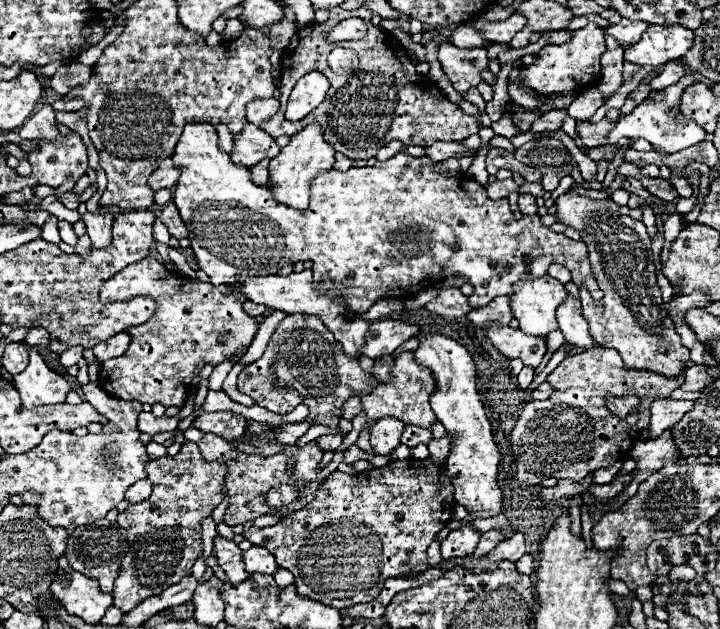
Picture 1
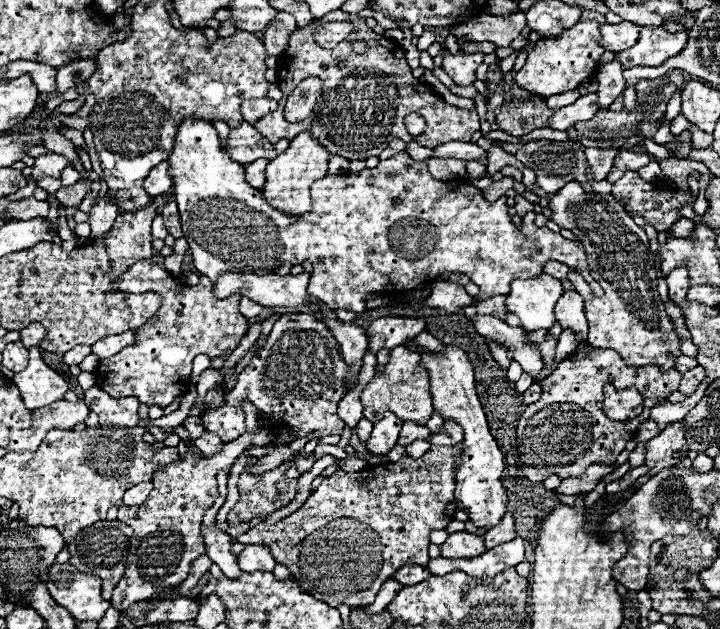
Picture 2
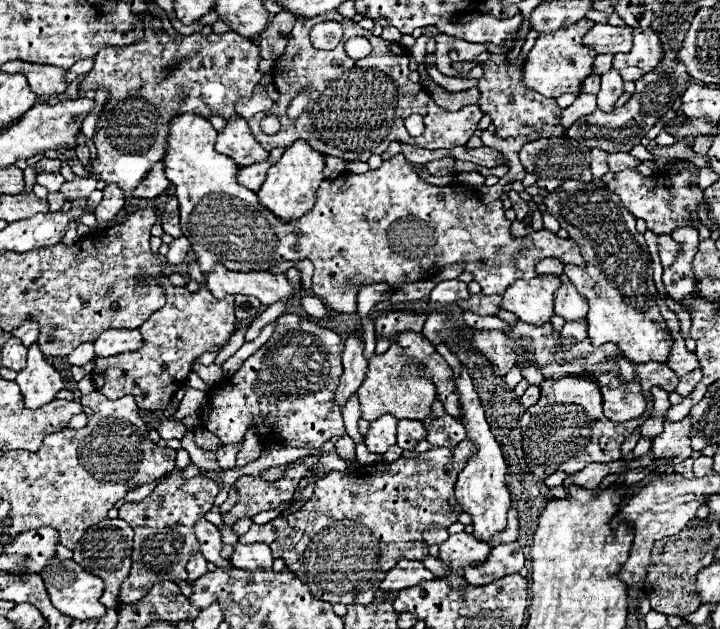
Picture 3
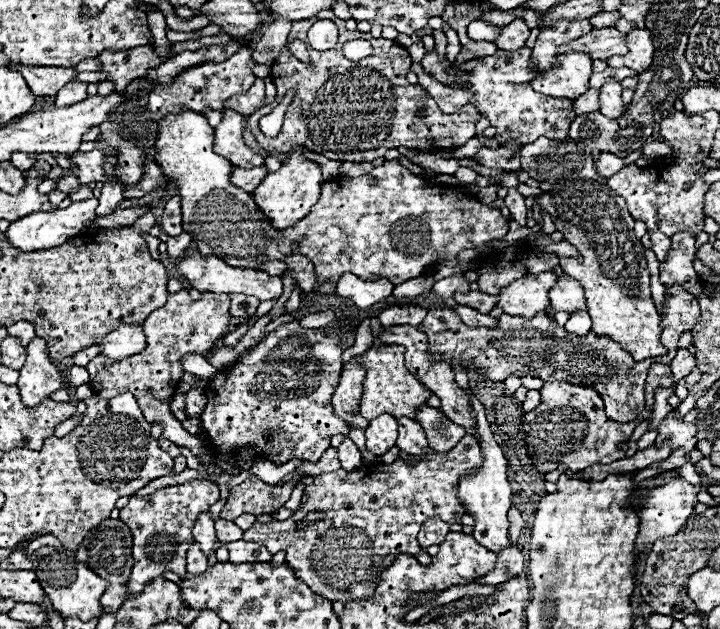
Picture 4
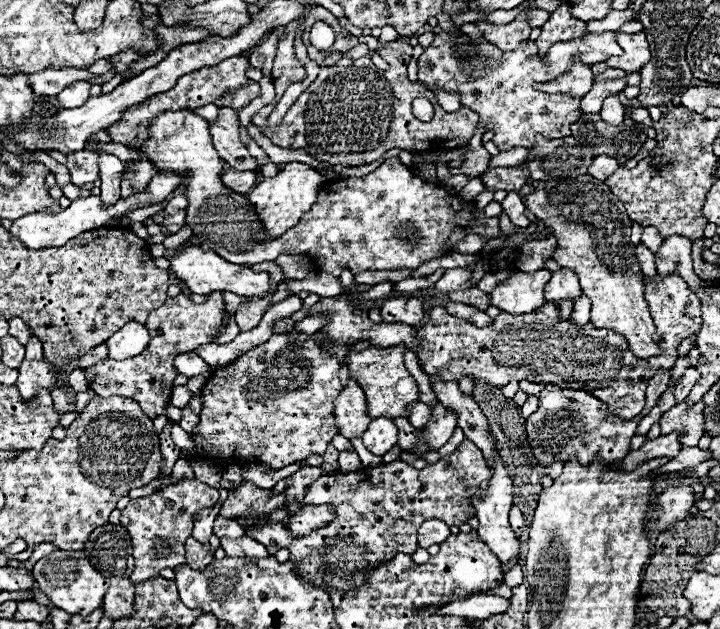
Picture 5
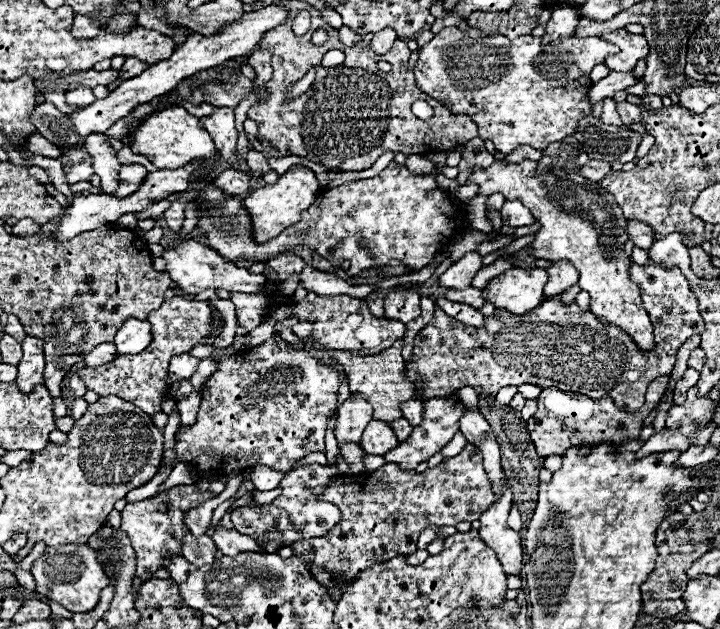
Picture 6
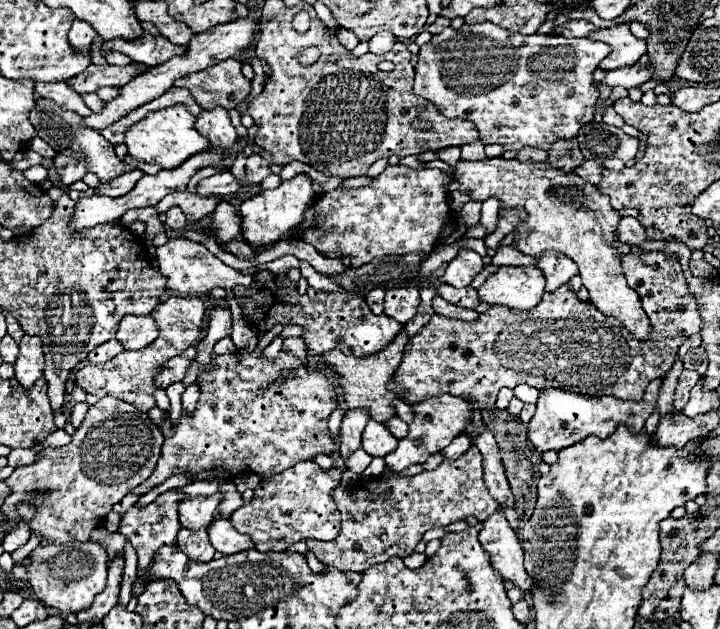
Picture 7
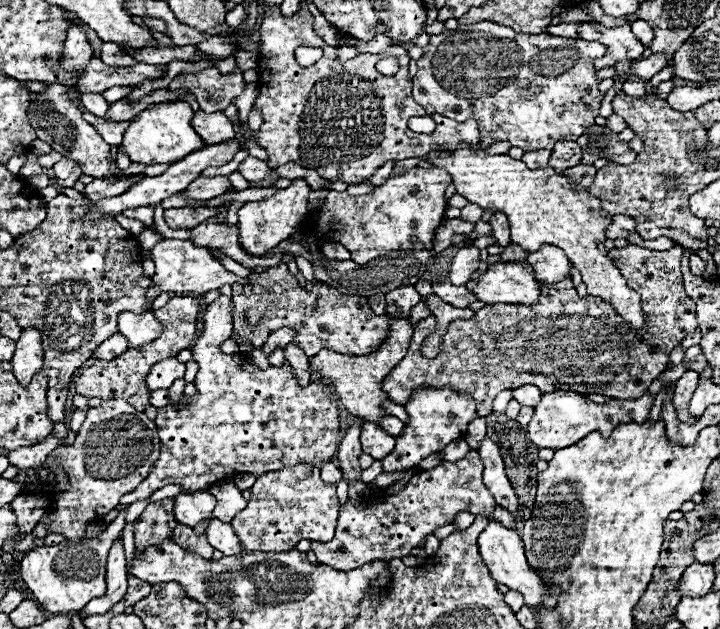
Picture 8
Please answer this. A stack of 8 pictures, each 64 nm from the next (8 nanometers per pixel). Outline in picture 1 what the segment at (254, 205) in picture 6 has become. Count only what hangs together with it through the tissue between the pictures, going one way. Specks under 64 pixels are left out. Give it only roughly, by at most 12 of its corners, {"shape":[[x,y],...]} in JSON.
{"shape":[[308,124],[270,160],[276,200],[304,210],[336,150]]}

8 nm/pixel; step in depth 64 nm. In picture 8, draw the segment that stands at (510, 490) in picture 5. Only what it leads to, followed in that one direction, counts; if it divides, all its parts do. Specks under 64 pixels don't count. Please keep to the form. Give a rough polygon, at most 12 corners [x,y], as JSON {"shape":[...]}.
{"shape":[[490,520],[482,558],[498,584],[530,608],[554,608],[550,588],[526,564],[516,530]]}

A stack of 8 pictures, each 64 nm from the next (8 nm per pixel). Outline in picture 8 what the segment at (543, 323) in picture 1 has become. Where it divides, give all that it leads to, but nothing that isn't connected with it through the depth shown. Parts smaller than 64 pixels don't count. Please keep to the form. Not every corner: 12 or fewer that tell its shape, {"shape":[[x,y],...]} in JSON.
{"shape":[[496,262],[480,276],[486,304],[536,304],[526,262]]}

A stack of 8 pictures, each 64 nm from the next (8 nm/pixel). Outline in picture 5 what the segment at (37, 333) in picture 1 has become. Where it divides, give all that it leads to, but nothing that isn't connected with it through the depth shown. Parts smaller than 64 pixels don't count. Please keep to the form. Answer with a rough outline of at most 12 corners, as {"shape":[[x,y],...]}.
{"shape":[[12,318],[10,336],[20,344],[30,340],[32,332],[20,318]]}

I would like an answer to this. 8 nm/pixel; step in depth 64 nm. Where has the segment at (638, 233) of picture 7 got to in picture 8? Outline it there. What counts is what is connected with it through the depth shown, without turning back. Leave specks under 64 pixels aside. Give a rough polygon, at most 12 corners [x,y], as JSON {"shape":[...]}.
{"shape":[[614,216],[608,238],[628,238],[636,234],[630,216]]}

